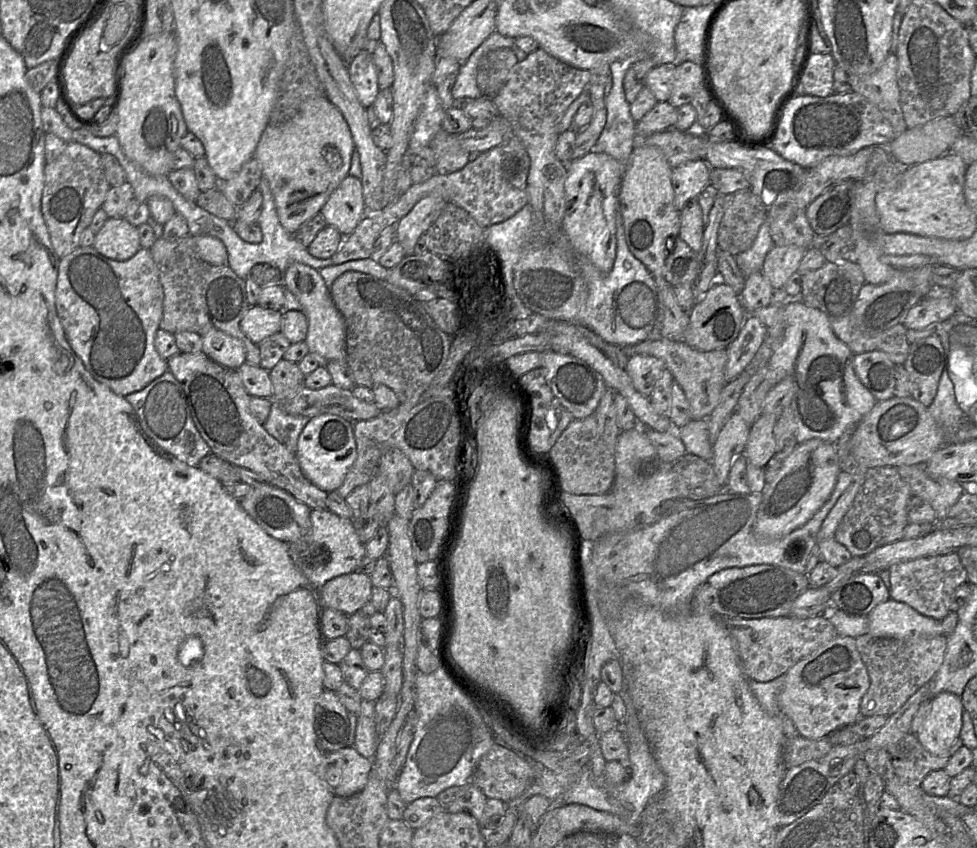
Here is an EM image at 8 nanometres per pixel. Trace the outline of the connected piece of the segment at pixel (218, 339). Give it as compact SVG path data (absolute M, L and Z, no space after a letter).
M211 329L201 335L202 353L219 365L237 370L246 362L246 350L242 341L228 334Z

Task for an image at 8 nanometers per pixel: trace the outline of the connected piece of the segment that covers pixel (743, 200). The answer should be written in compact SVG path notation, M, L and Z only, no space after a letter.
M750 189L724 194L721 198L718 248L736 256L754 242L761 225L767 220L767 208Z

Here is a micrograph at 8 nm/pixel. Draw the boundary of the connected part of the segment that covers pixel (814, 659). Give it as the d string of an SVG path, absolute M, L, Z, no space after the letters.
M838 635L785 673L778 705L783 715L793 722L800 736L818 740L861 718L860 704L869 686L870 677L857 649L856 639Z

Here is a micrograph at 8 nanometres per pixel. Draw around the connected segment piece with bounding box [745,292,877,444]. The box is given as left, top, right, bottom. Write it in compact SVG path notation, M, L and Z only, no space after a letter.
M782 292L768 307L745 314L770 327L779 319L779 313L784 312L784 338L767 365L782 373L782 379L789 378L795 383L790 407L796 423L796 440L799 444L811 439L836 443L847 430L862 421L877 400L857 378L852 366L853 352L834 334L827 316L806 306L801 299L791 297Z

